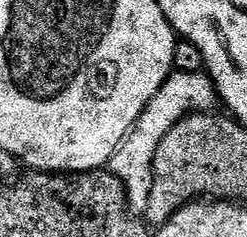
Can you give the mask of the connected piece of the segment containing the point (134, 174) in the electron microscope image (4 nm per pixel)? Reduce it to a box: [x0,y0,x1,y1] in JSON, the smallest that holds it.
[108,70,219,213]

